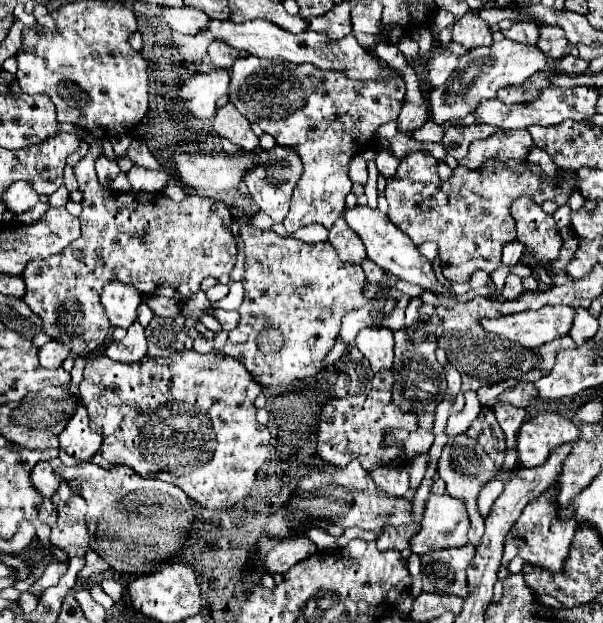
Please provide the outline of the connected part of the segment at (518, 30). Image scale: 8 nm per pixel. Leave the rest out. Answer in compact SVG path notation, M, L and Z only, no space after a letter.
M519 22L519 24L513 24L511 28L503 30L505 36L513 38L515 42L521 42L521 44L531 44L535 46L537 40L539 40L539 28L531 22Z

